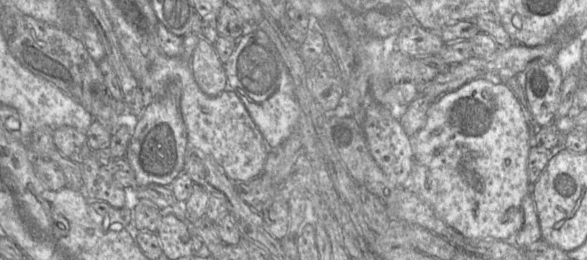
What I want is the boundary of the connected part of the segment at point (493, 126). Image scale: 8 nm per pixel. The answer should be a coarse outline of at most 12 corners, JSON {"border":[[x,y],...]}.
{"border":[[504,83],[435,100],[401,185],[470,239],[514,238],[530,129]]}

